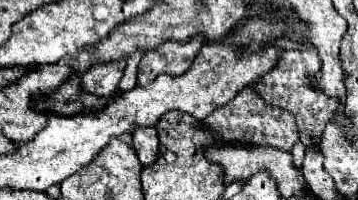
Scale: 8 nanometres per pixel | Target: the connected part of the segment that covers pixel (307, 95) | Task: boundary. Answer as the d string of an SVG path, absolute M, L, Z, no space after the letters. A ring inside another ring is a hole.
M281 38L274 42L274 46L282 48L284 54L282 54L280 62L262 80L258 80L254 84L254 88L264 96L264 100L268 100L270 104L276 104L276 106L284 106L288 112L292 112L296 116L296 124L298 124L300 138L302 138L300 142L304 146L318 146L320 134L324 132L324 124L328 120L332 120L332 116L336 114L336 110L340 106L340 98L332 98L332 96L324 94L310 80L312 74L320 72L320 68L322 68L322 60L312 44L300 44L288 38Z

